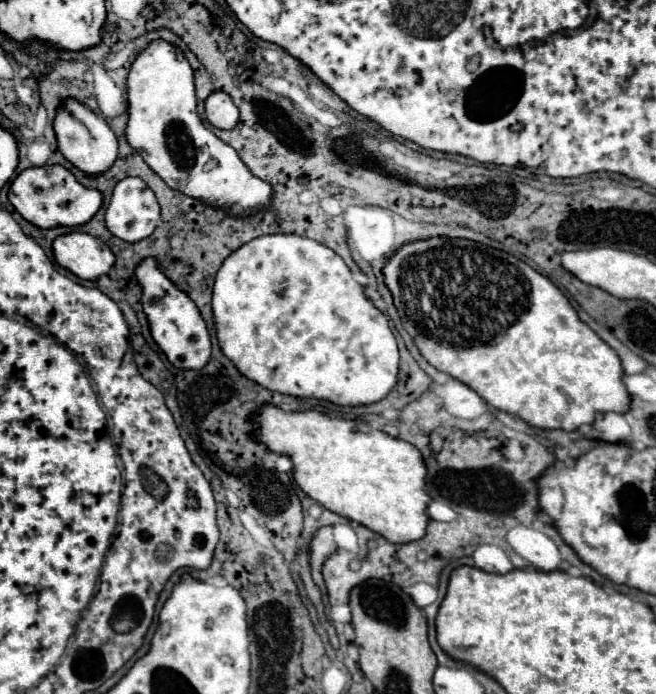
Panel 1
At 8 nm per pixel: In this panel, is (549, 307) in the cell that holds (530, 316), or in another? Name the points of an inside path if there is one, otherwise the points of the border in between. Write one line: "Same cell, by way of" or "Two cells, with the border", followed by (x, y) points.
Same cell, by way of (539, 314)

